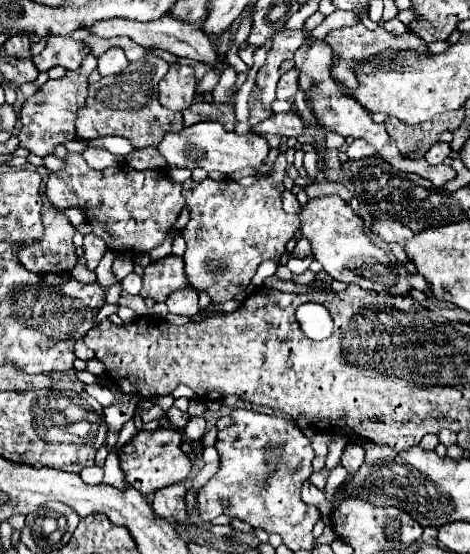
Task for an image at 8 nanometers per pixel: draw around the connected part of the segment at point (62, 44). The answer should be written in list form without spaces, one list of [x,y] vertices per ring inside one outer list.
[[[51,35],[51,37],[47,37],[47,47],[39,55],[33,55],[31,61],[37,65],[39,71],[49,71],[55,65],[63,65],[65,69],[79,69],[81,61],[87,55],[89,55],[89,47],[85,47],[85,43],[75,41],[71,37],[55,37],[55,35]]]

